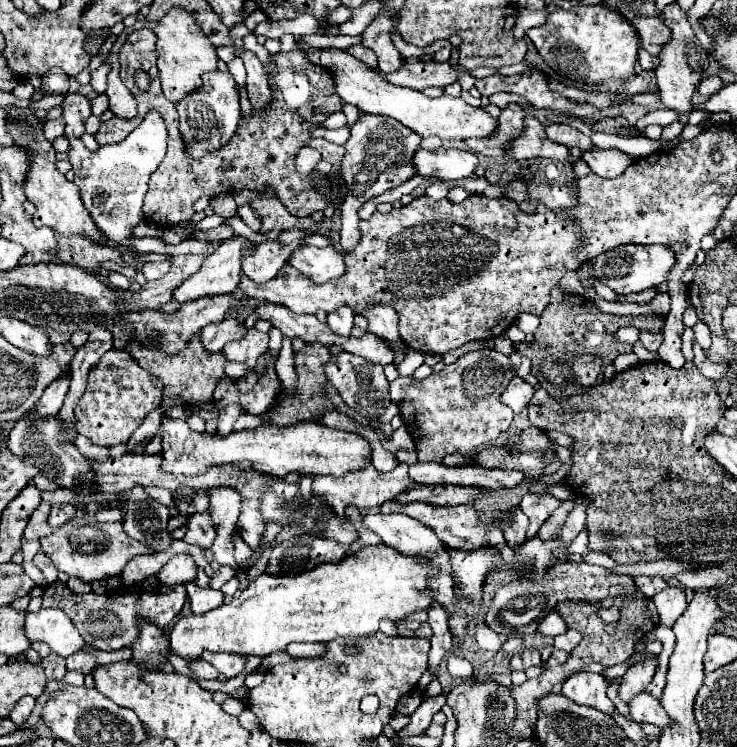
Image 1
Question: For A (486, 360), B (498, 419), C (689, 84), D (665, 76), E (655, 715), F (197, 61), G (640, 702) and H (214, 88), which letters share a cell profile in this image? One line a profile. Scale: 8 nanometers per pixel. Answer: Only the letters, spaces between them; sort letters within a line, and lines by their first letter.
A B
C D
E G
F
H

